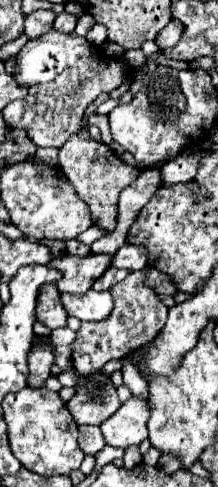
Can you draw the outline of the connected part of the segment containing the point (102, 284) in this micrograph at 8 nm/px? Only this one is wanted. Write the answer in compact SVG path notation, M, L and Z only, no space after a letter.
M110 266L96 282L94 282L94 290L96 292L104 292L104 290L108 290L108 288L112 288L114 284L118 284L118 282L122 282L126 276L128 276L130 272L128 270L118 270L118 268L114 268L114 266Z

